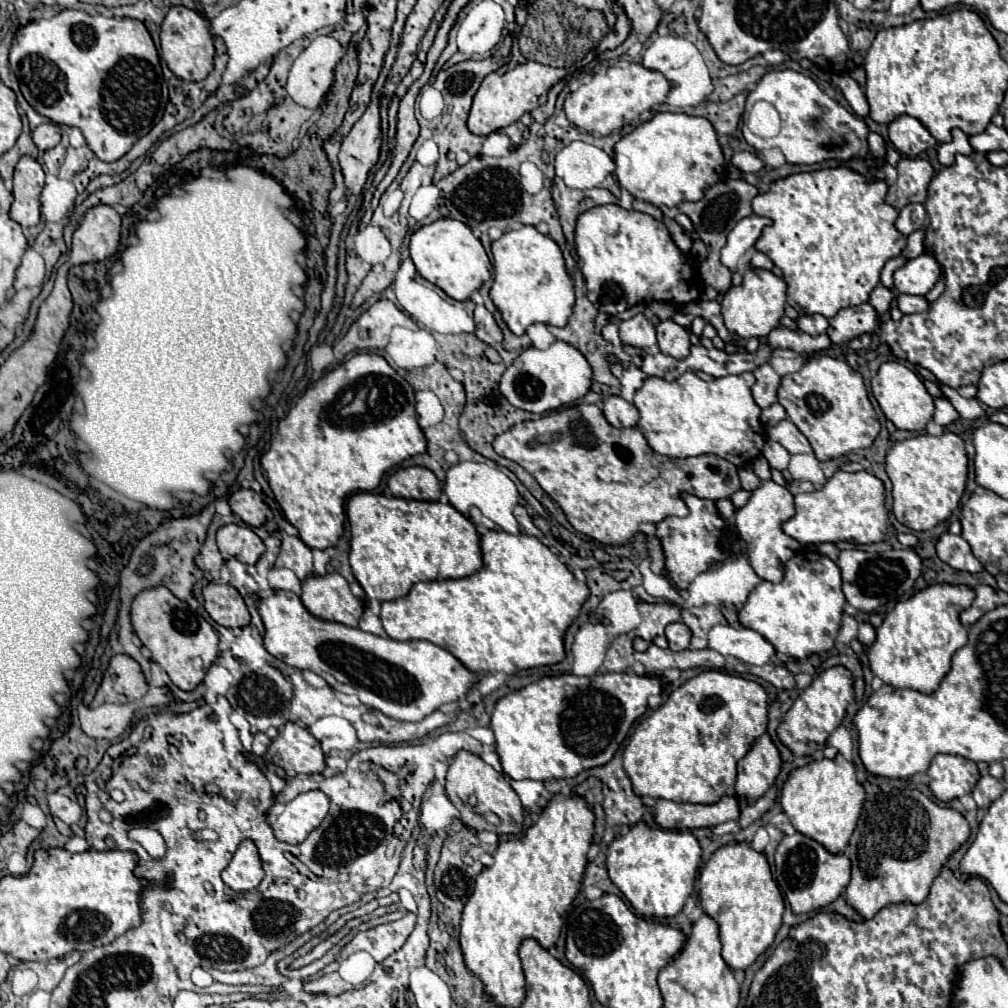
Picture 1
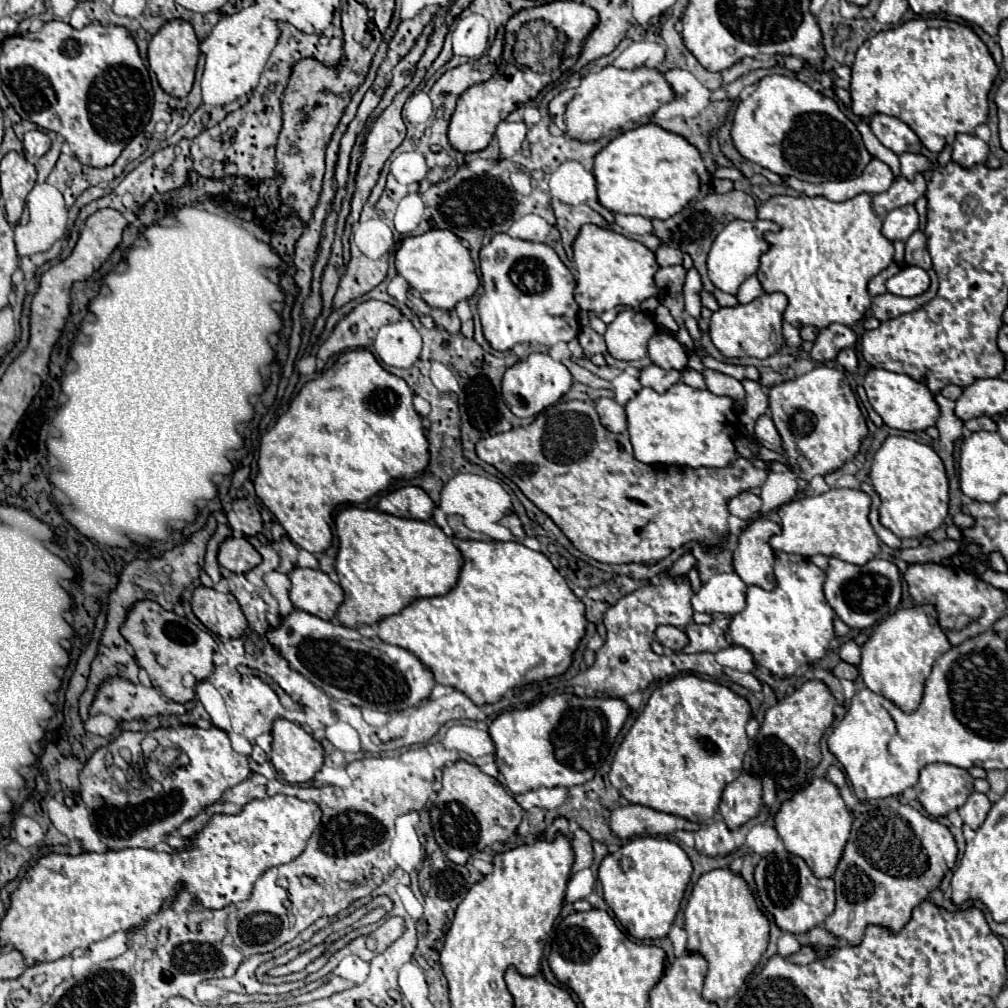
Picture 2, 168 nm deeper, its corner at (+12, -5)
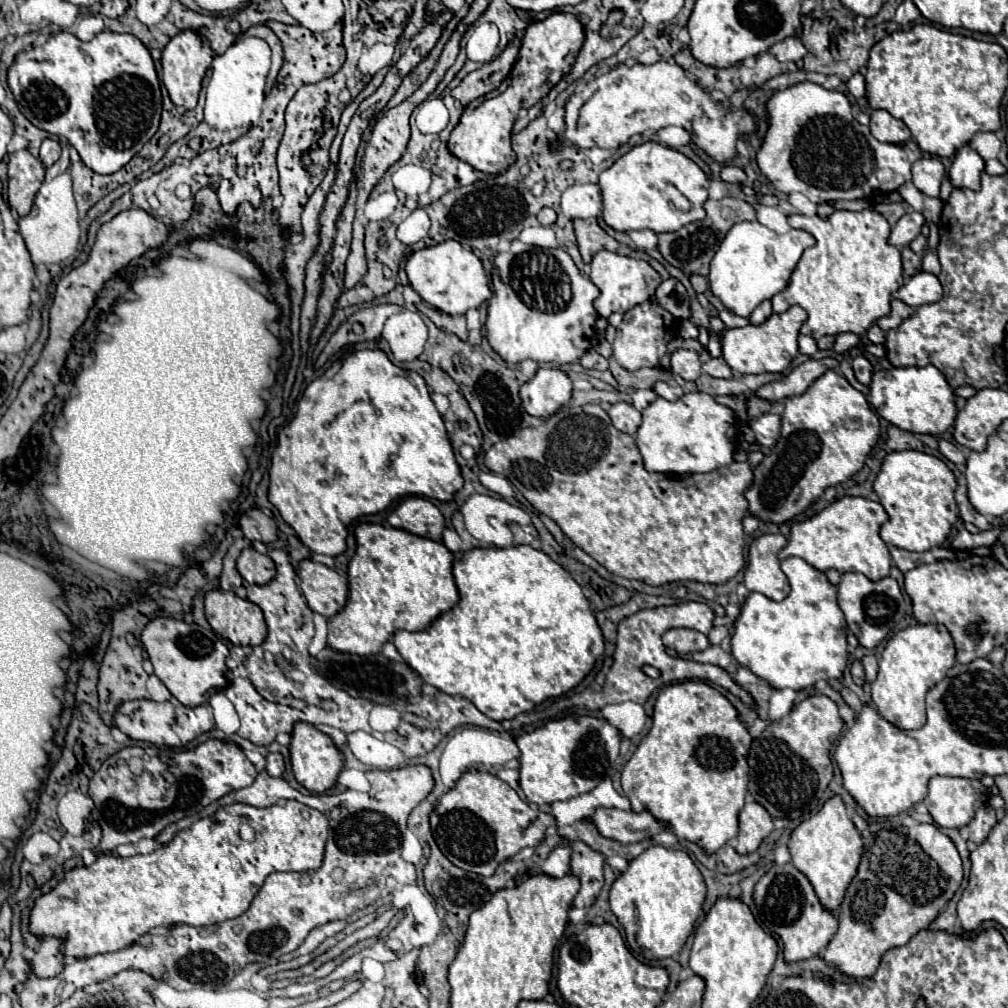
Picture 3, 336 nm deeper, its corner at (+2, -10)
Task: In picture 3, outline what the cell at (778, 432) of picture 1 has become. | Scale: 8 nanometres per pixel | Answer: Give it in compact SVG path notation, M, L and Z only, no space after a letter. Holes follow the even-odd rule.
M762 415L752 423L752 431L756 435L756 441L764 447L774 447L780 435L780 415Z

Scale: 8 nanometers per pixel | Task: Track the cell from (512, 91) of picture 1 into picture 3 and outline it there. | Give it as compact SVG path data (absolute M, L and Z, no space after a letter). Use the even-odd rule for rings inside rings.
M552 13L550 17L530 23L522 38L521 47L510 71L510 85L498 97L486 99L474 107L470 103L460 117L460 123L450 133L448 149L458 159L466 161L478 171L500 173L512 165L512 127L520 109L530 109L544 99L562 78L570 71L575 57L586 39L584 23L572 13Z

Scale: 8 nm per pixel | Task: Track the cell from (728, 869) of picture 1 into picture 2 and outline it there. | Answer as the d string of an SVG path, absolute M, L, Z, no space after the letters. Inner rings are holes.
M728 868L700 876L688 898L684 918L688 952L702 956L708 964L702 990L704 1000L720 1002L732 998L756 968L768 946L768 920L758 910L748 884Z

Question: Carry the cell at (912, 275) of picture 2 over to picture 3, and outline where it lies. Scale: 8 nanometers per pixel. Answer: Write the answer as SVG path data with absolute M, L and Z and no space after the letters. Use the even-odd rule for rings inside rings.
M920 271L914 277L910 277L896 293L896 299L904 301L910 307L920 307L926 303L936 303L942 299L942 285L936 275Z

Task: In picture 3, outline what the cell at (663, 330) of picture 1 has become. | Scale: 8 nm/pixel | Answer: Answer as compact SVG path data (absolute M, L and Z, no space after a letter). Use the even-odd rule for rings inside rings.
M676 349L670 357L670 365L672 365L672 373L680 375L682 379L690 381L690 379L698 379L700 375L700 359L696 351L688 351L688 349Z

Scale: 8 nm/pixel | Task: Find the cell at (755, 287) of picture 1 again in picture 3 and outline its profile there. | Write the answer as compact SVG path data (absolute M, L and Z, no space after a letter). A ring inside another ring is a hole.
M798 305L790 307L784 313L772 313L760 325L746 325L726 329L722 339L722 357L728 367L736 373L780 373L784 371L792 359L798 355L798 329L806 321L806 311Z

